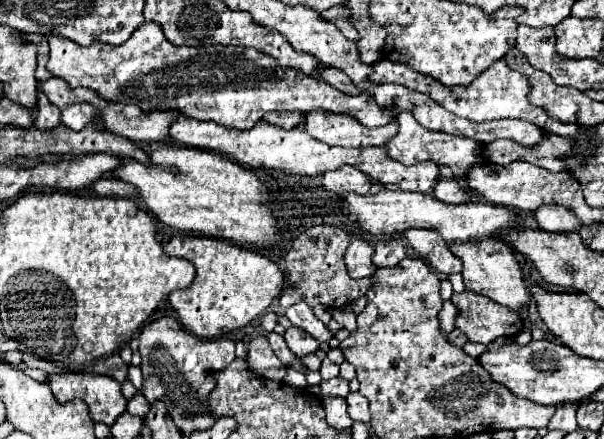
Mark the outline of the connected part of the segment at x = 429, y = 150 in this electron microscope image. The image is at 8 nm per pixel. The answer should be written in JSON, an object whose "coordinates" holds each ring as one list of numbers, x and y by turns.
{"coordinates":[[401,113,397,117,399,123,399,133,387,143,387,153,403,163,403,165,415,165,421,161,435,161,437,165,447,165,451,167,453,175,463,175,463,177,455,177,455,181,461,187,467,187,465,181,465,173,473,167,473,165,483,165,485,163,485,147,481,143,475,143,473,139,467,137,459,137,459,135,449,135,449,133,441,133,441,131,429,131,425,127,421,127,415,117,411,113]]}

